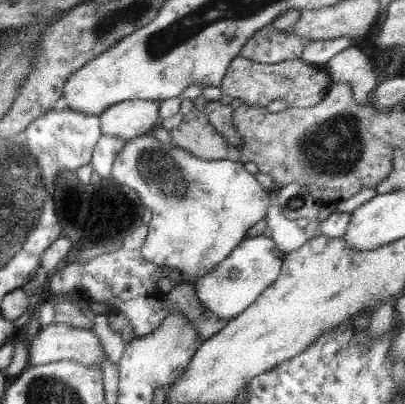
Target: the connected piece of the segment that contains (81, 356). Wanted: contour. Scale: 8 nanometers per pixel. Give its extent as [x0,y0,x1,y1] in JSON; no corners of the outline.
[28,323,105,367]

